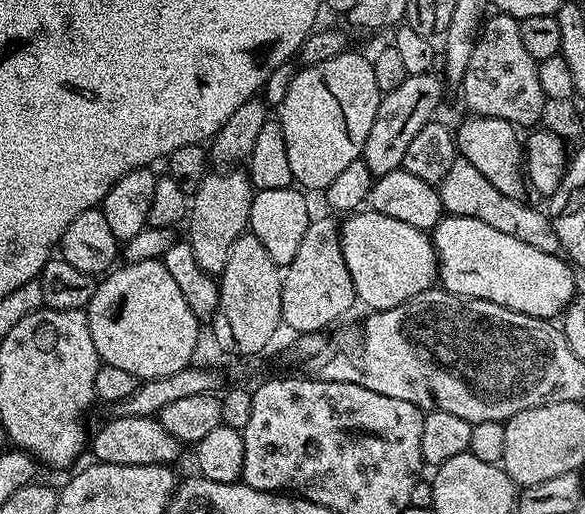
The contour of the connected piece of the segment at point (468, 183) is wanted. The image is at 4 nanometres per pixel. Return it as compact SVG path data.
M459 155L455 163L451 163L451 169L447 171L447 175L443 175L439 192L442 210L450 217L479 219L479 223L487 223L487 227L495 227L495 231L503 231L503 235L512 235L514 239L527 243L527 247L547 251L547 255L562 252L548 212L544 208L536 209L533 205L527 205L526 200L503 195L472 163L467 163L465 157Z

